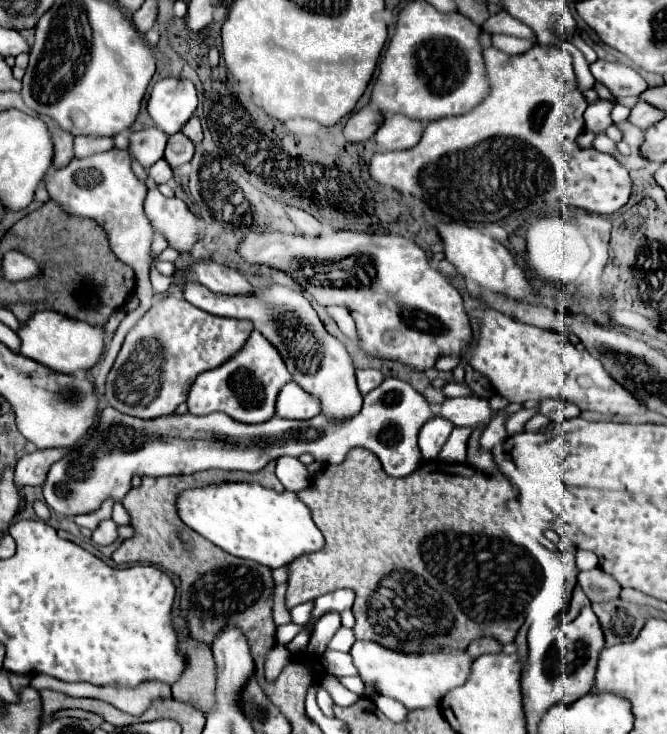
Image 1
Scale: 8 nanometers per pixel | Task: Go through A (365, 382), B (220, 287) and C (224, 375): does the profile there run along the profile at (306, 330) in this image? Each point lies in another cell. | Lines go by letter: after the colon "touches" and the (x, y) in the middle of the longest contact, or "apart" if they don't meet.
A: touches (356, 384)
B: touches (221, 294)
C: touches (276, 349)

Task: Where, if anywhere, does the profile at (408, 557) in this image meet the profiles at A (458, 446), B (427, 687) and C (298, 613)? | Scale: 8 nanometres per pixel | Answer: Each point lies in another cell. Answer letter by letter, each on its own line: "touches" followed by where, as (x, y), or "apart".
A: touches (449, 463)
B: touches (408, 653)
C: touches (301, 603)

